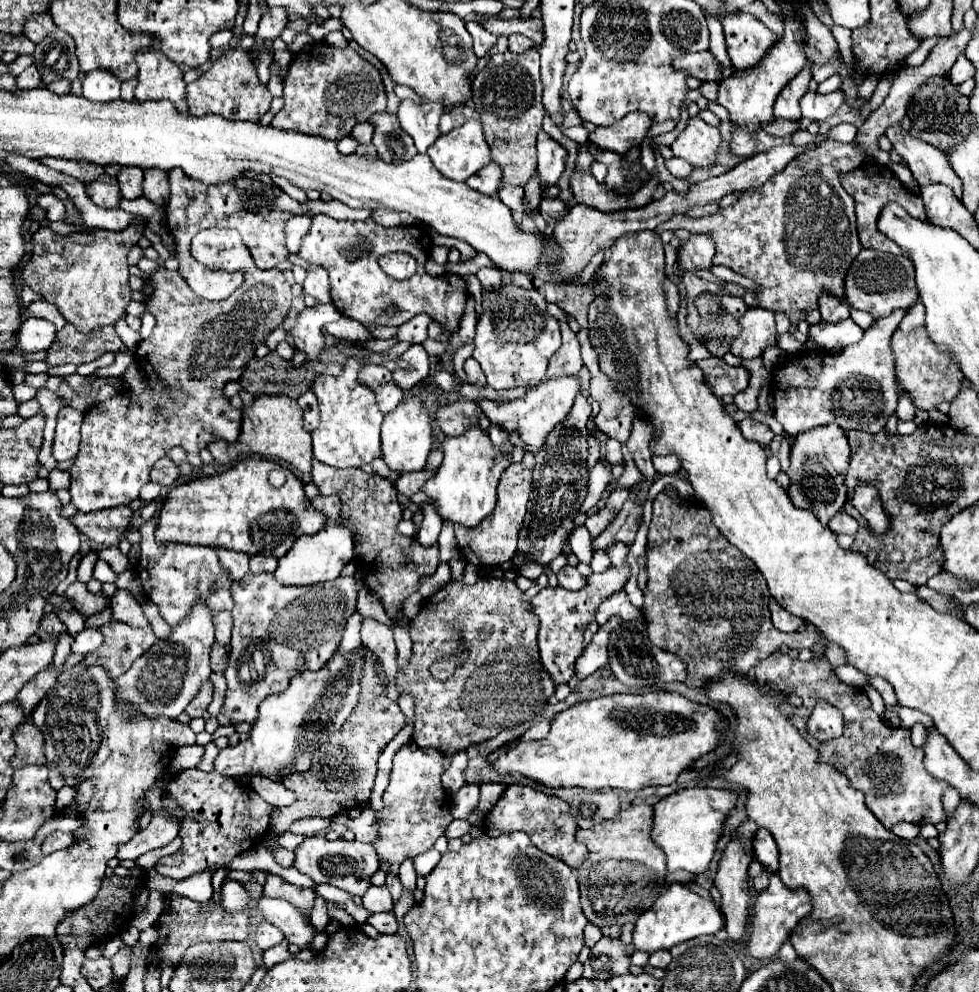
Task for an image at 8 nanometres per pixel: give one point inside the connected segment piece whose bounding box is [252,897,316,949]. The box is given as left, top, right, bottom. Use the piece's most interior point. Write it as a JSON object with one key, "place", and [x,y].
{"place":[296,927]}

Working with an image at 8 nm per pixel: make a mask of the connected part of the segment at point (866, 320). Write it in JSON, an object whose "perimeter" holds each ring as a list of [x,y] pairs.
{"perimeter":[[[852,309],[852,311],[850,311],[850,317],[852,317],[852,321],[854,321],[856,325],[860,325],[862,329],[870,327],[870,325],[872,325],[872,321],[874,321],[870,313],[864,313],[864,311],[856,311],[856,309]]]}

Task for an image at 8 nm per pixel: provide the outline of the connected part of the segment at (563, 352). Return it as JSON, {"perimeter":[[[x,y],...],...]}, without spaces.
{"perimeter":[[[560,321],[560,333],[562,333],[562,347],[554,353],[554,359],[550,359],[550,367],[546,369],[546,379],[542,379],[542,383],[544,383],[544,381],[548,381],[548,379],[552,379],[552,377],[576,375],[576,373],[580,371],[580,367],[582,367],[580,343],[578,343],[578,339],[576,339],[576,333],[568,327],[568,323],[566,323],[566,321]]]}

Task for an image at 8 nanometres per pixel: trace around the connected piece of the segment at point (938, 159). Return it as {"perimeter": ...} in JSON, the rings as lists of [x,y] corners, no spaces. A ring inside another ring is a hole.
{"perimeter":[[[900,123],[892,125],[884,135],[892,141],[904,163],[908,163],[908,169],[920,185],[946,183],[954,189],[958,199],[962,197],[962,181],[954,175],[946,155],[942,155],[940,149],[928,145],[918,137],[912,137],[908,131],[902,131]]]}

